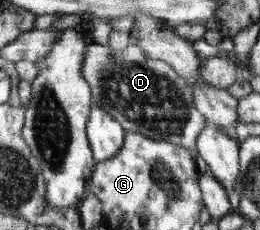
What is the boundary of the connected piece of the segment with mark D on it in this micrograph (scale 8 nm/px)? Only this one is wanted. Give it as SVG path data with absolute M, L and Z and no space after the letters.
M93 42L87 46L87 53L83 59L83 76L92 88L95 104L99 104L105 112L113 114L126 132L137 132L155 141L178 145L189 150L190 154L196 152L196 141L199 132L205 126L205 119L194 106L194 94L190 90L189 83L184 82L183 76L168 62L149 57L143 46L137 44L130 43L125 49L115 50L108 44L101 45Z

